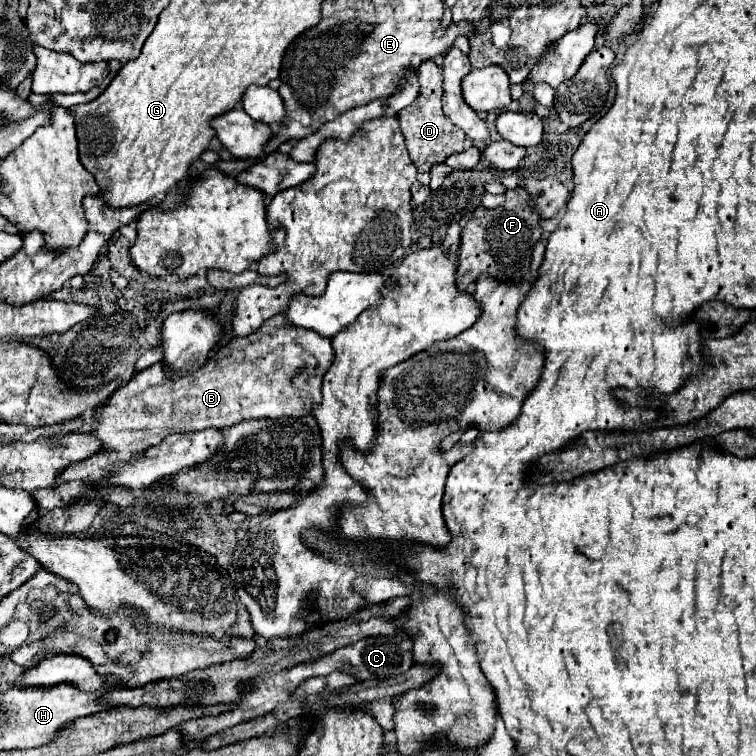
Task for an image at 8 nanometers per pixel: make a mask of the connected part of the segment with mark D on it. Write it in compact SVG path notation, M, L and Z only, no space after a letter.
M426 60L424 64L420 64L418 72L420 72L418 74L420 76L420 94L410 106L406 106L398 114L398 120L400 120L402 132L406 136L410 158L412 158L414 166L418 168L416 178L418 178L418 182L428 184L430 182L430 166L444 162L448 156L452 156L456 152L462 152L466 136L442 112L442 70L440 70L440 66L436 66L434 60Z

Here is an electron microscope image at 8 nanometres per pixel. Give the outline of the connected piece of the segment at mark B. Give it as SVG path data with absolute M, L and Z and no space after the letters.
M278 314L246 338L230 338L230 342L192 376L192 380L176 378L180 380L176 384L176 380L164 372L164 364L158 362L148 370L138 372L128 384L118 388L100 410L96 410L98 426L92 432L104 442L104 452L78 464L70 464L58 478L58 484L68 480L100 482L106 478L108 464L132 460L176 432L204 428L222 430L252 418L306 416L312 412L310 402L320 402L316 384L320 386L332 360L334 350L330 338L320 338L312 330L288 326L284 314Z

